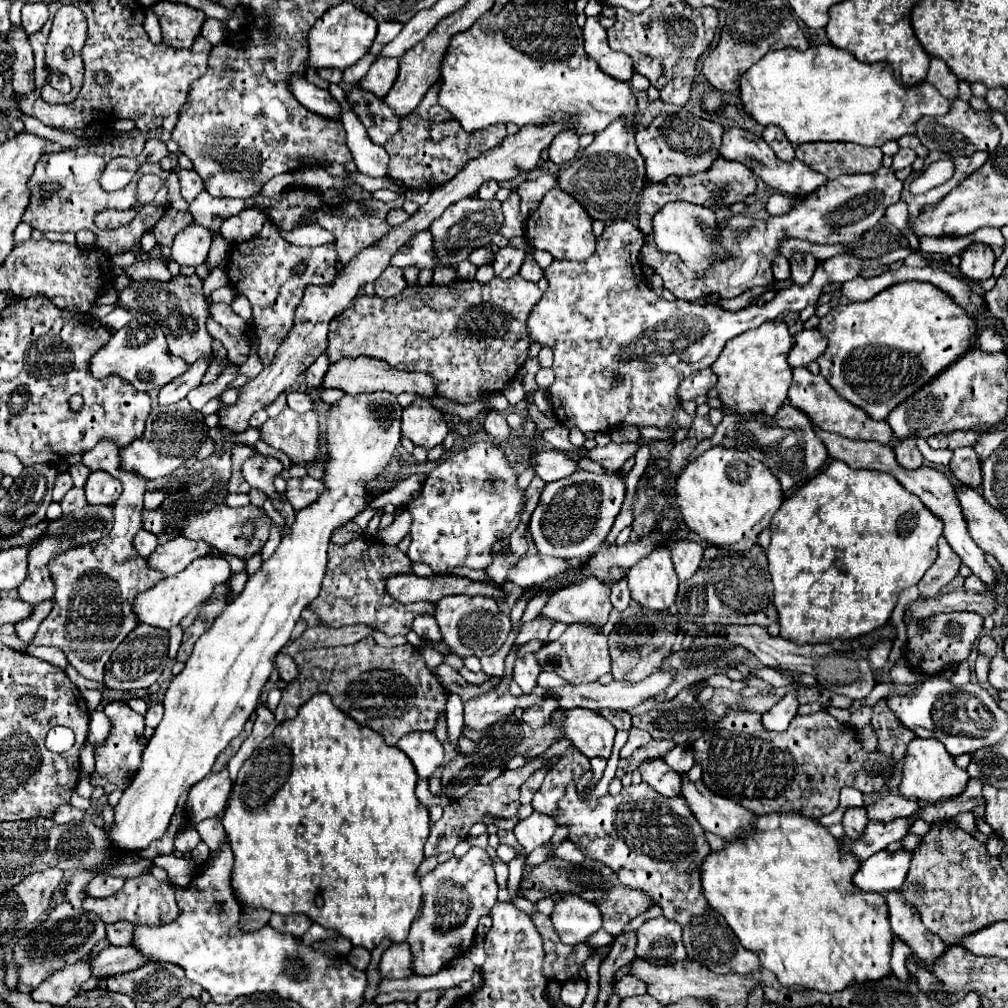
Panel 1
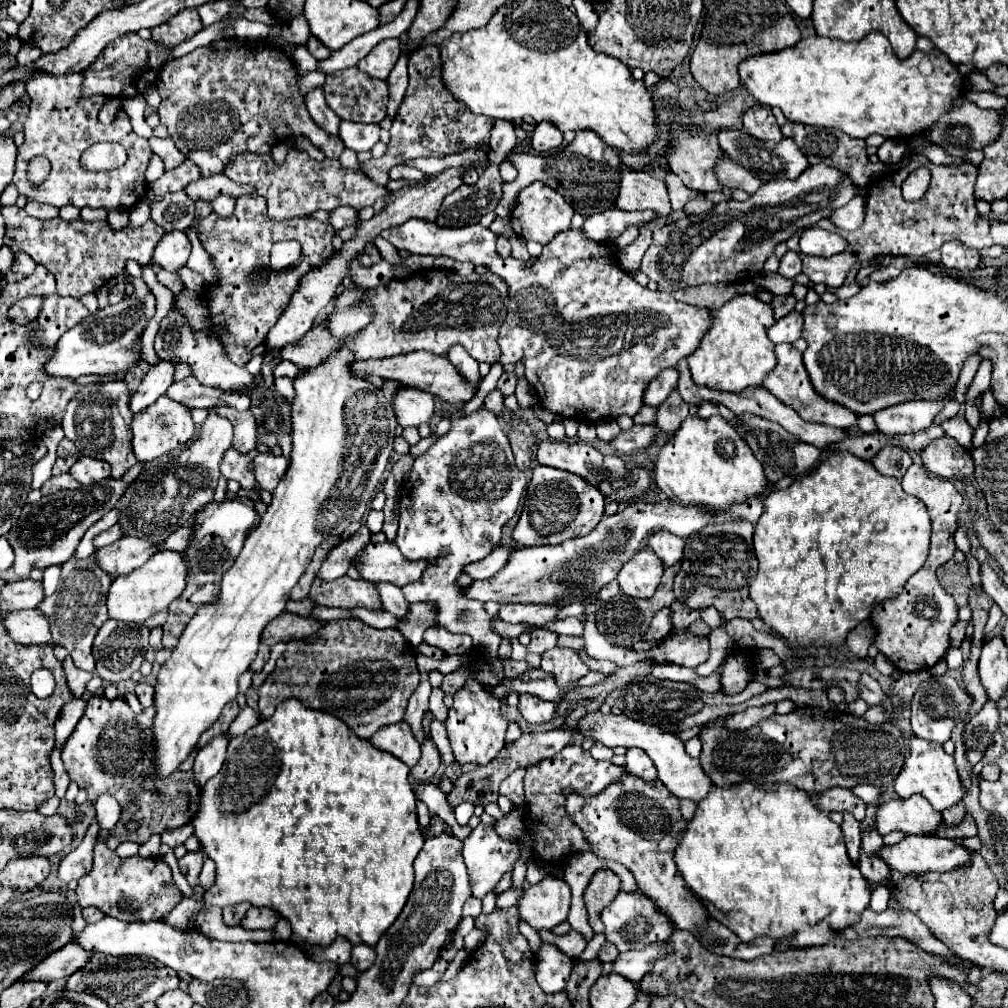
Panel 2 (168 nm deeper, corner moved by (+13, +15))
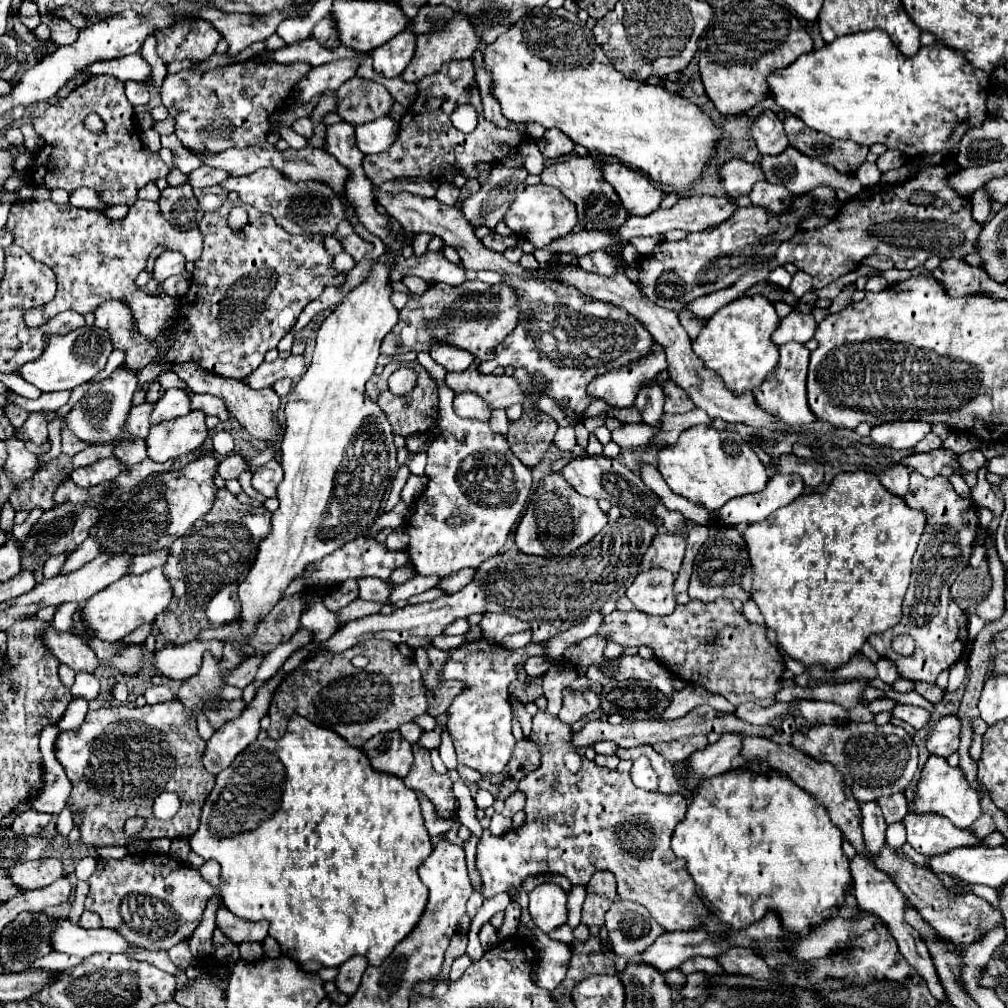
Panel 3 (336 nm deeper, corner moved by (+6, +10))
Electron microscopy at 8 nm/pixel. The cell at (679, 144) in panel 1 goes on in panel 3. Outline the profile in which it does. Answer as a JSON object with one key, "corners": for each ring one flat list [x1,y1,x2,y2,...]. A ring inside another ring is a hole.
{"corners":[[730,159,720,167,720,181,728,197,748,195,754,181,762,181,764,173,758,163,746,163,742,159]]}

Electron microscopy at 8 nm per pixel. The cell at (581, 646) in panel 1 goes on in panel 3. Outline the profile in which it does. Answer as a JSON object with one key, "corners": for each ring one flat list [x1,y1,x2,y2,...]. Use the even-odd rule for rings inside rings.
{"corners":[[564,687,562,695,564,695,564,703,562,703,562,709,560,709,558,717,562,721,566,721,568,725,572,725,574,721,578,721,580,717,584,717,586,713,594,711,600,705,598,693,594,693,590,689,576,691,576,689]]}

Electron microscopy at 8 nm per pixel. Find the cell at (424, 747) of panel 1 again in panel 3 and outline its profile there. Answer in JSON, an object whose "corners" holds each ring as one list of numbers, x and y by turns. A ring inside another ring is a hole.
{"corners":[[398,731,374,735,370,741,366,741,362,749,370,759,372,767,378,771,386,771,396,777,406,777,412,769,412,745]]}

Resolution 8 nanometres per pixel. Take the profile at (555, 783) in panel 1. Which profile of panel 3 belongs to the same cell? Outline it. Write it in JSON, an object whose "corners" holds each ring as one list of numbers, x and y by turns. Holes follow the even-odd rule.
{"corners":[[538,711,534,715,530,739,538,739,540,743,542,765,538,771,528,773,518,785,518,789,526,793,526,823,522,829,500,837,494,837,488,829,484,829,476,853,476,869,482,879,482,897,490,899,498,893,510,893,512,889,518,889,526,877,542,873,558,873,568,877,574,885,586,885,596,871,606,869,616,875,618,895,644,905,666,931,696,929,698,921,702,921,708,911,696,895,694,879,688,875,684,861,678,859,670,847,674,827,686,815,688,801,684,803,684,797,680,795,664,795,658,791,652,793,634,787,630,773,600,767,580,755,570,745,570,735,570,725,560,721,550,711]]}

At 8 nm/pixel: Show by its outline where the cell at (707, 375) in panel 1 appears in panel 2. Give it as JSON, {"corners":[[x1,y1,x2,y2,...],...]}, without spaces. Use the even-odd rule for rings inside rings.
{"corners":[[675,368,663,370,651,384,647,384,647,392,643,392,643,404,647,406,659,406,675,388,677,388,679,372]]}

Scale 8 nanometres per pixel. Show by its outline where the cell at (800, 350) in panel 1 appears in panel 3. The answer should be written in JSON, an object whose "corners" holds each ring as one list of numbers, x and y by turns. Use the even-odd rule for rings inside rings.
{"corners":[[790,313,788,317,782,319,780,327,772,335,772,341,780,347,784,343,796,341,796,343,806,343,814,337,816,333,816,321,812,315,802,315,802,313]]}

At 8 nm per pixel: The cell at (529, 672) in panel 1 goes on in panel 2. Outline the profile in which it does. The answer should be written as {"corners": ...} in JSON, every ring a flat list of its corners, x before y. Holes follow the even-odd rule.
{"corners":[[535,630,535,632,531,632,531,644,527,646,527,650,541,656,543,652,547,652,547,650,557,646,557,638,559,638,559,634,555,634,555,632]]}

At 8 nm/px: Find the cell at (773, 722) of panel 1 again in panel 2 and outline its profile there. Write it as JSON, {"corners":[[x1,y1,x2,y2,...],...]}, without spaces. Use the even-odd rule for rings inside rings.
{"corners":[[765,704,761,708,747,708,745,712,733,714,725,722,725,728,729,728,729,730,747,730,747,728,759,724,761,720,765,720,765,718,769,718,773,714,775,714,775,704]]}

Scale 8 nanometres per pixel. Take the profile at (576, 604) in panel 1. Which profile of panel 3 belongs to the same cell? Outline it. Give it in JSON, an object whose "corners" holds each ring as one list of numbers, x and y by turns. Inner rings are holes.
{"corners":[[484,613,484,619,480,621,480,627,486,633,486,639,492,643,500,643,502,637,512,635,512,633,520,633,530,629,528,621,520,621,518,617,510,617,506,613]]}

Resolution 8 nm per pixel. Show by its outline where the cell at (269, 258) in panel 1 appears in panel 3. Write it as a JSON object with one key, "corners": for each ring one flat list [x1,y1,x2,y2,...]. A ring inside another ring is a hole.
{"corners":[[226,207,206,213,200,221,198,229,204,235,204,251,202,257,196,261,196,267,192,271,192,285,188,293,180,299,180,315,182,315,182,327,186,331,164,331,158,335,152,343,146,341,138,331,132,331,132,315,120,301,104,301,96,311,96,327,108,329,110,339,116,349,126,351,126,363,130,363,132,369,142,369,148,365,158,351,158,343,168,337,172,341,172,349,168,351,168,357,172,363,182,361,198,361,198,365,204,365,204,369,220,373,224,377,234,379,246,379,258,365,264,361,266,351,274,349,278,341,292,329,302,309,314,301,326,287,342,287,346,283,348,273,340,273,334,269,334,257,324,247,324,235,322,233,310,233,310,235,290,235,280,225,276,225,274,217,270,213,262,213,258,209,248,209,248,223,244,227,246,237,236,237,228,223,226,223]]}

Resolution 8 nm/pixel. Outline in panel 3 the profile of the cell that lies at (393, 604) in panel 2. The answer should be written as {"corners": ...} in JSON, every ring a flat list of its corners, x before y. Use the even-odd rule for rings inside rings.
{"corners":[[364,577,364,579,358,579,358,585,360,585,360,593,358,593,360,599,372,601,372,603,382,603,382,605,392,605,392,601,390,601,392,589,390,589,390,585,386,585,386,581,374,579,374,577]]}

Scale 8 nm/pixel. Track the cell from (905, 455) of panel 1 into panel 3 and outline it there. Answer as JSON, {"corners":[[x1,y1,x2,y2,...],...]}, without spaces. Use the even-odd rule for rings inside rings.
{"corners":[[902,463,892,465,888,471,884,471,884,473,880,475,880,483,882,483,888,491,892,491,892,493,896,493,896,495,900,495,900,497,906,495,908,479,910,479,910,471,908,471,908,467,902,465]]}

